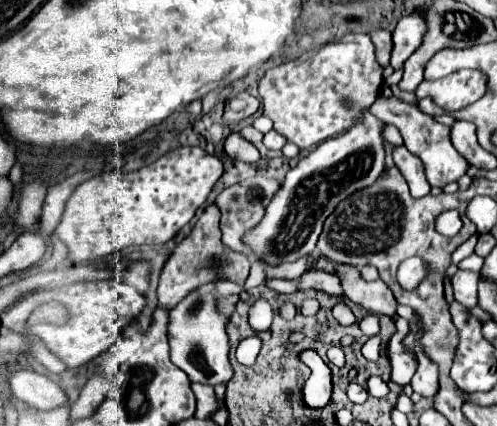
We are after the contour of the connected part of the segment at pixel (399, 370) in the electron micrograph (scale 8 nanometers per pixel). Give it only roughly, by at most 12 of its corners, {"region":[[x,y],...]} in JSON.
{"region":[[393,316],[397,332],[387,354],[391,380],[404,386],[415,374],[417,360],[407,354],[411,330],[405,318]]}

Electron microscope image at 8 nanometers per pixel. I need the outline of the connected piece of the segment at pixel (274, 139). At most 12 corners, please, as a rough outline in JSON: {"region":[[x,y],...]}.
{"region":[[269,130],[263,138],[269,150],[281,150],[285,140],[279,132]]}

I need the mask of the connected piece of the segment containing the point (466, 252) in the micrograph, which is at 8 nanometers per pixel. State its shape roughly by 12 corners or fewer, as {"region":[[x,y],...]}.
{"region":[[479,232],[453,252],[453,264],[473,254]]}

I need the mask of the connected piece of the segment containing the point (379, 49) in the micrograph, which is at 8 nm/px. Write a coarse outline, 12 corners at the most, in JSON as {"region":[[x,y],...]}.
{"region":[[373,30],[377,62],[389,66],[393,48],[389,30]]}

